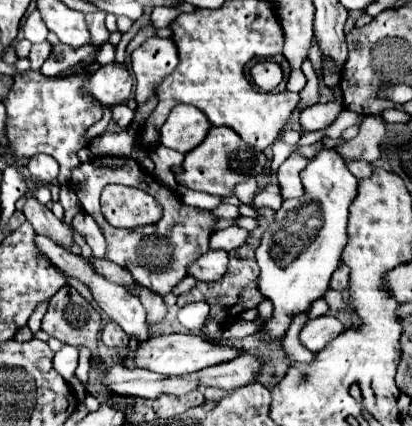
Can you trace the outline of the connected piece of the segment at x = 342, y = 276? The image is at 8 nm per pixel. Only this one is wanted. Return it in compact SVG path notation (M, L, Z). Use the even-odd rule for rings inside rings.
M341 263L339 269L337 269L337 271L333 273L333 277L331 277L331 289L343 291L343 289L347 287L347 283L349 283L349 269L347 269L345 263Z

